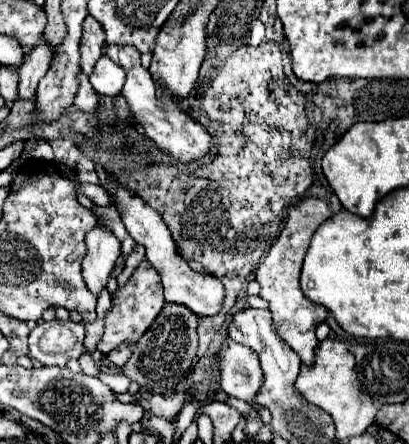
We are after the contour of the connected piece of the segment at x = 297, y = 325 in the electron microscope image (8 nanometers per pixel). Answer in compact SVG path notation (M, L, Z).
M302 198L300 204L294 204L288 208L288 220L280 236L274 240L272 248L260 262L256 270L256 280L262 286L260 296L270 304L270 312L274 316L278 334L282 340L300 356L304 364L312 364L314 360L314 348L318 344L316 340L316 324L324 322L328 316L328 310L320 304L314 304L308 300L302 290L300 290L300 270L302 270L302 260L306 256L306 250L310 246L310 238L316 232L316 228L332 216L332 210L328 208L326 200L322 198Z

